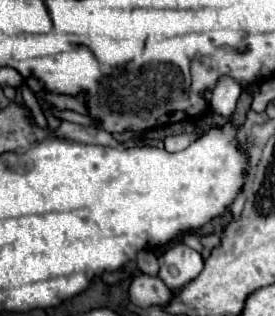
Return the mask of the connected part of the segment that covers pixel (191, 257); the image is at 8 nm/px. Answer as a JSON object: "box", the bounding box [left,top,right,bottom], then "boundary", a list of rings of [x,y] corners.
{"box":[159,242,203,288],"boundary":[[[171,242],[167,250],[161,254],[161,270],[159,278],[167,284],[167,288],[181,288],[187,282],[195,280],[203,270],[201,252],[187,248],[183,242]]]}

